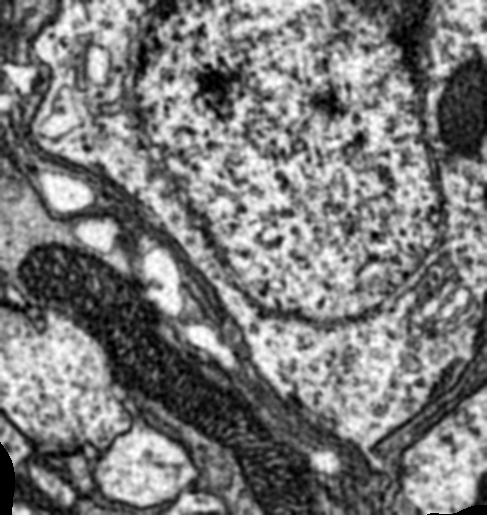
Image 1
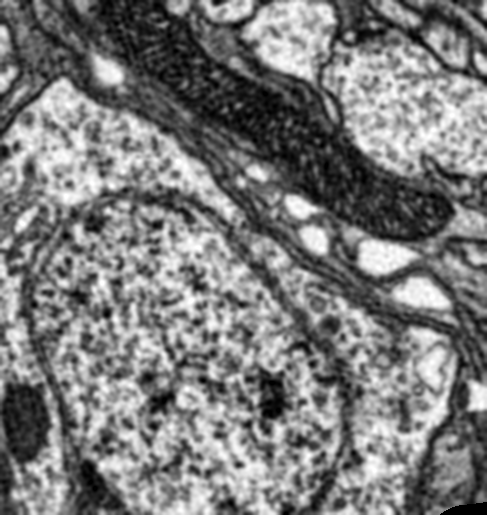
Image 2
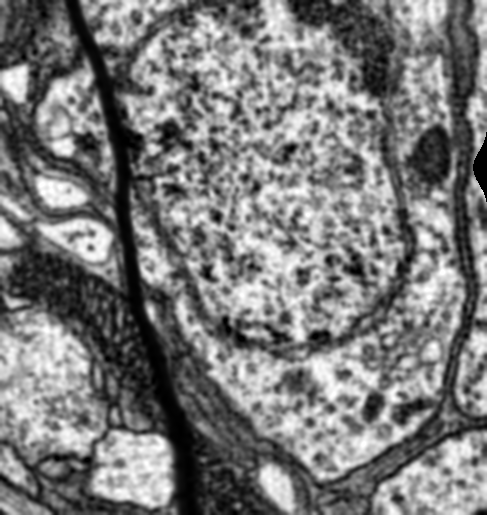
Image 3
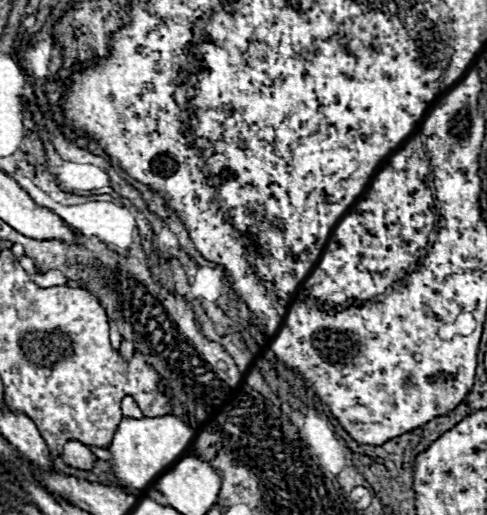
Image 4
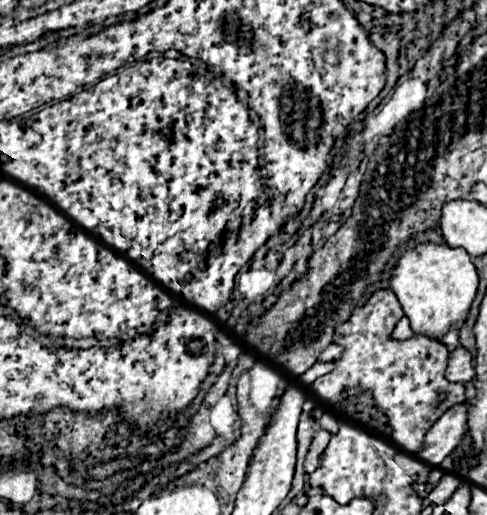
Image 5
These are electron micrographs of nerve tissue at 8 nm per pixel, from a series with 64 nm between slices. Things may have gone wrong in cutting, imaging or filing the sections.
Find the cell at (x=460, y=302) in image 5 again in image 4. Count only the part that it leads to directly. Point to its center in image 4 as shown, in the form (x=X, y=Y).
(x=162, y=456)

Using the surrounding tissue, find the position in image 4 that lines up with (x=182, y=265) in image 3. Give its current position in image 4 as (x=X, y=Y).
(x=236, y=242)

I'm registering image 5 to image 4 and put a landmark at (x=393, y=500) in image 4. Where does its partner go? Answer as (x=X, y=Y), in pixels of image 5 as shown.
(x=439, y=30)

